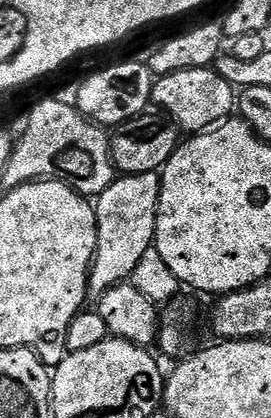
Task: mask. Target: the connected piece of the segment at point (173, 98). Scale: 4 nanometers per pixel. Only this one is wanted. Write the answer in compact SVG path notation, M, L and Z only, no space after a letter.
M215 68L187 69L159 78L153 84L152 105L165 109L183 132L185 129L185 134L195 135L229 120L237 108L238 93Z

